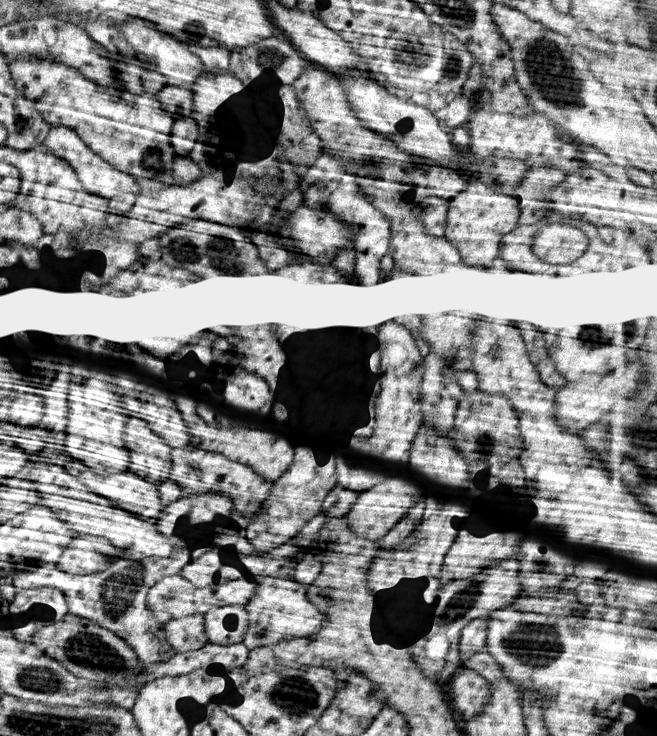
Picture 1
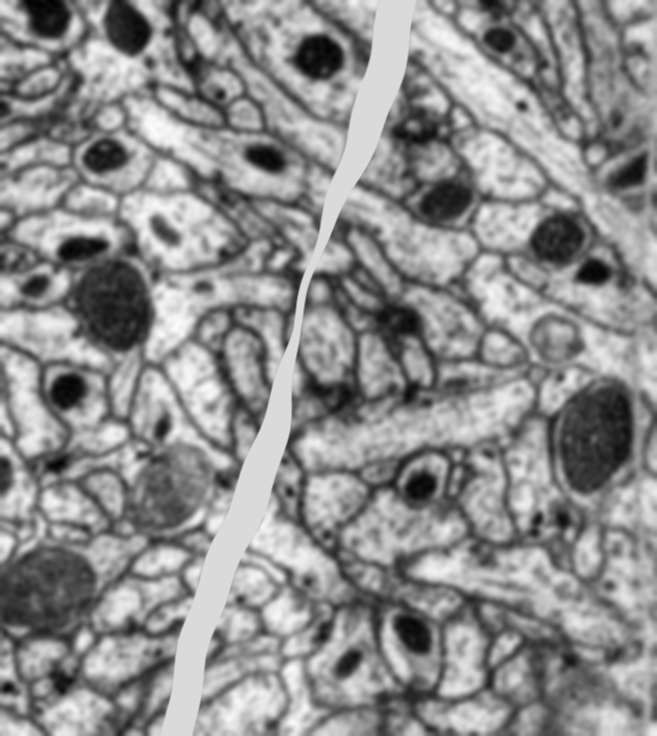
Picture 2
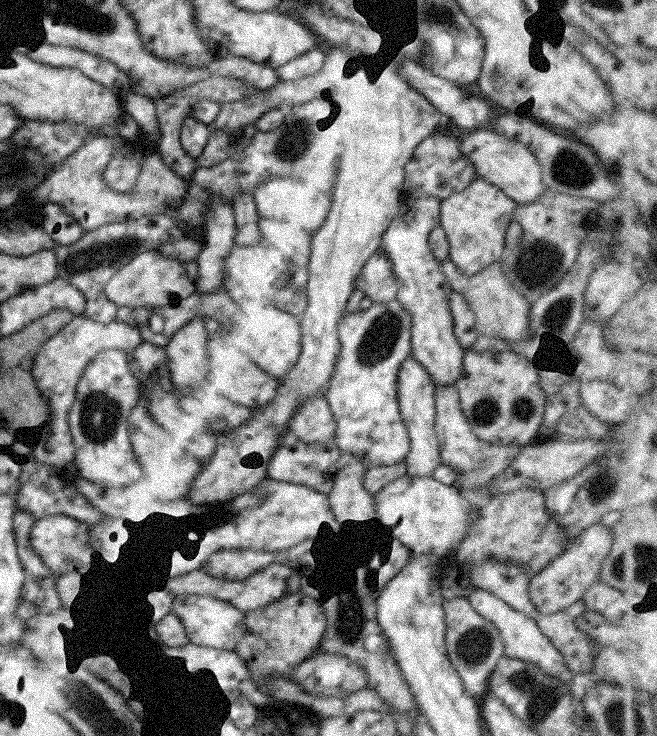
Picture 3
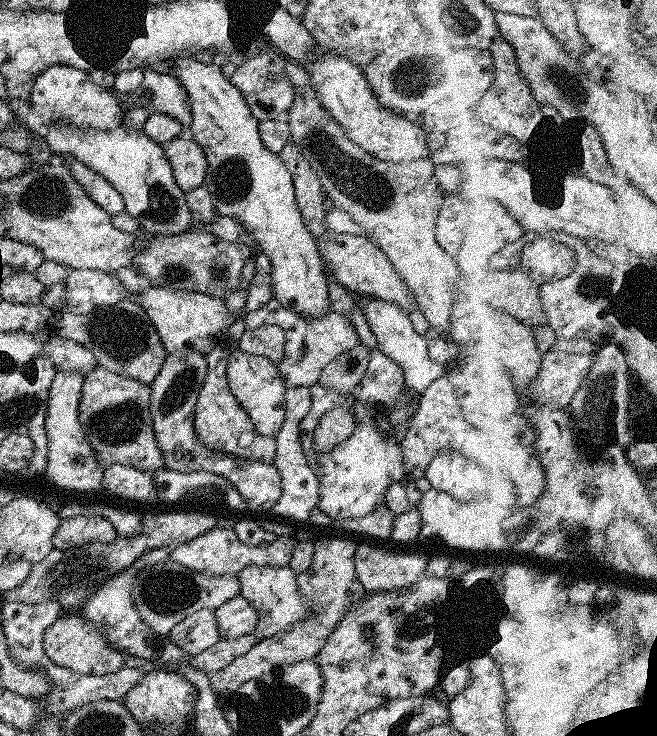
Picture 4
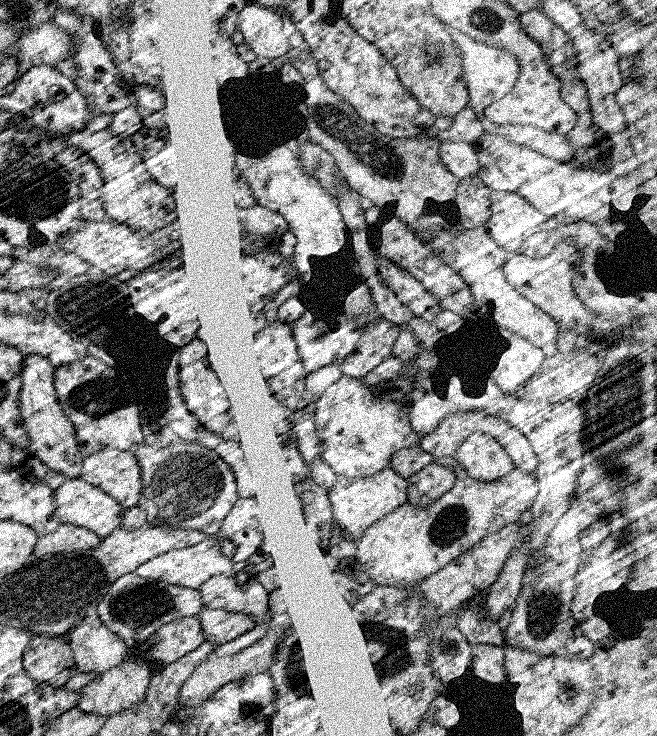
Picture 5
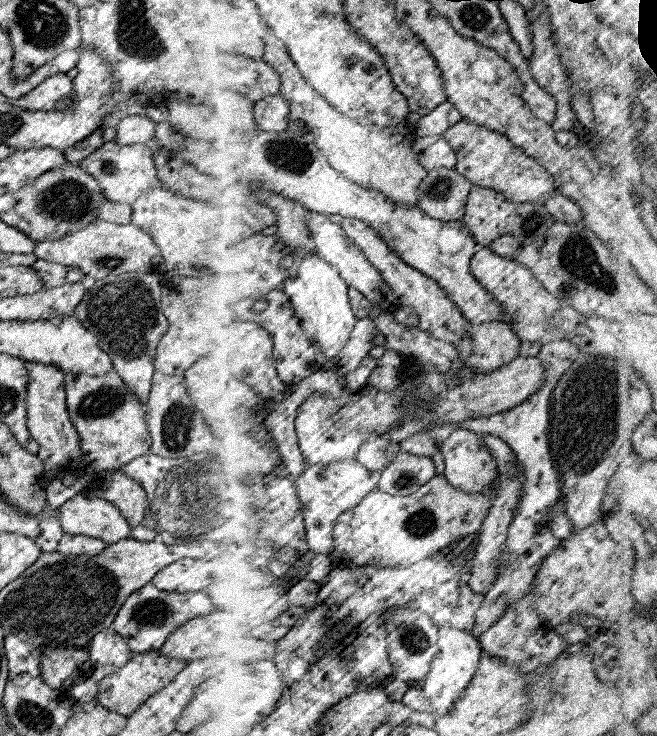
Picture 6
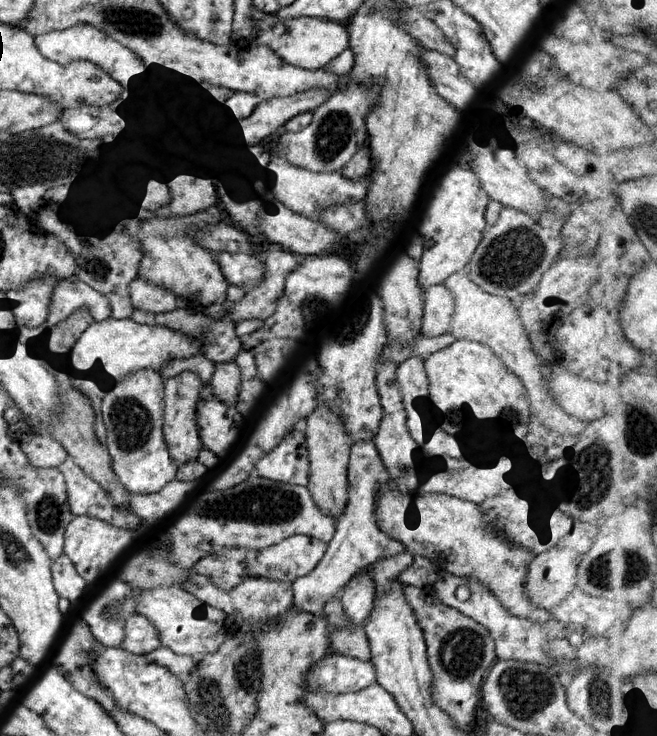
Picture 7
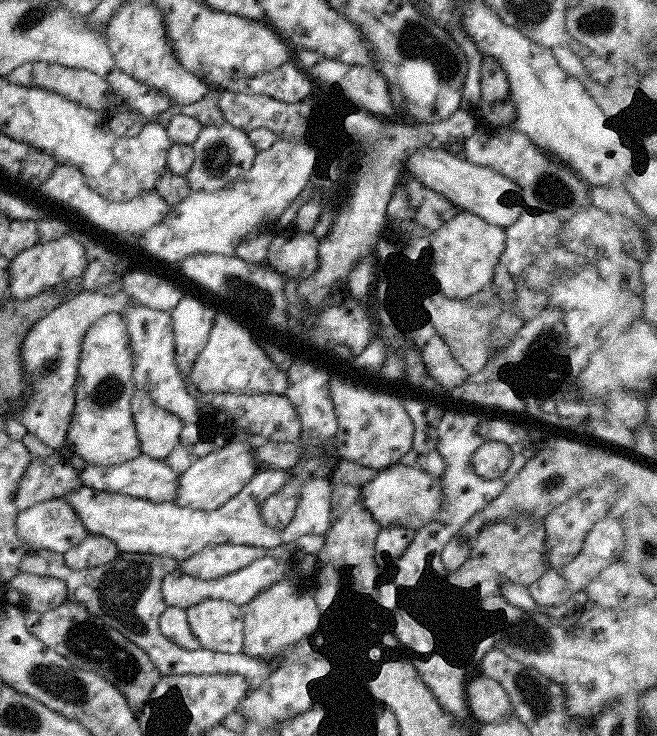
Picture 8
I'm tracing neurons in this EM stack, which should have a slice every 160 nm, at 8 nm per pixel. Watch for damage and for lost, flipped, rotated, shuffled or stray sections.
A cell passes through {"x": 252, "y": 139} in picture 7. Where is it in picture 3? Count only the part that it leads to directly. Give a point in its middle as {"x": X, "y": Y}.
{"x": 386, "y": 118}

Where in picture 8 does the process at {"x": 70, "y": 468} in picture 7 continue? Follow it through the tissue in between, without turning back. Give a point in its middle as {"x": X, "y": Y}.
{"x": 48, "y": 478}

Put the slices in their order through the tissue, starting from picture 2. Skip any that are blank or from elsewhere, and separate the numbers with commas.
2, 6, 5, 4, 1, 8, 3, 7

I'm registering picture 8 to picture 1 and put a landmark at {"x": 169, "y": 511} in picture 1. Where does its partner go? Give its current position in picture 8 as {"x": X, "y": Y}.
{"x": 169, "y": 495}

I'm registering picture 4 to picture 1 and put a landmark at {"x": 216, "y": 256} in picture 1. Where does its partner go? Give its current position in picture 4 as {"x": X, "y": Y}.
{"x": 221, "y": 280}

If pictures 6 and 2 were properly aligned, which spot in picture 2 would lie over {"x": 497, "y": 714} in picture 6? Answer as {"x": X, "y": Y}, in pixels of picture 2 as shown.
{"x": 517, "y": 730}

